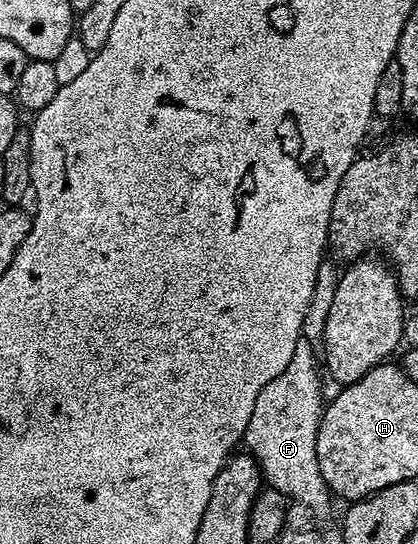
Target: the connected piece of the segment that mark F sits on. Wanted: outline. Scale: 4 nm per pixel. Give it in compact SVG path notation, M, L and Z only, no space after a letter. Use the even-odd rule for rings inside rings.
M301 335L285 370L266 383L258 395L242 443L259 463L261 476L269 488L281 491L293 502L312 504L318 514L326 515L333 498L317 461L317 431L324 406L318 371L318 355L310 341Z

